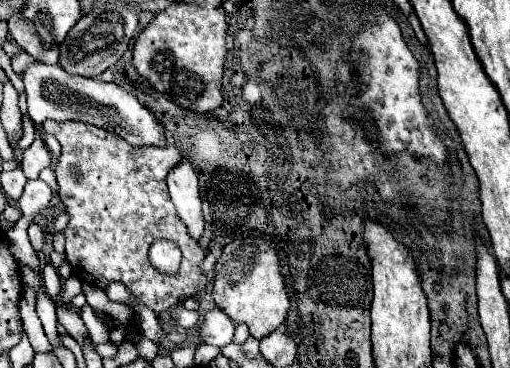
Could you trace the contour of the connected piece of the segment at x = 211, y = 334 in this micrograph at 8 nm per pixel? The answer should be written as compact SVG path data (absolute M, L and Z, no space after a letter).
M213 309L207 313L207 317L203 321L201 335L205 337L205 343L225 347L233 341L235 323L231 323L231 319L227 319L227 315L223 315L221 309Z

